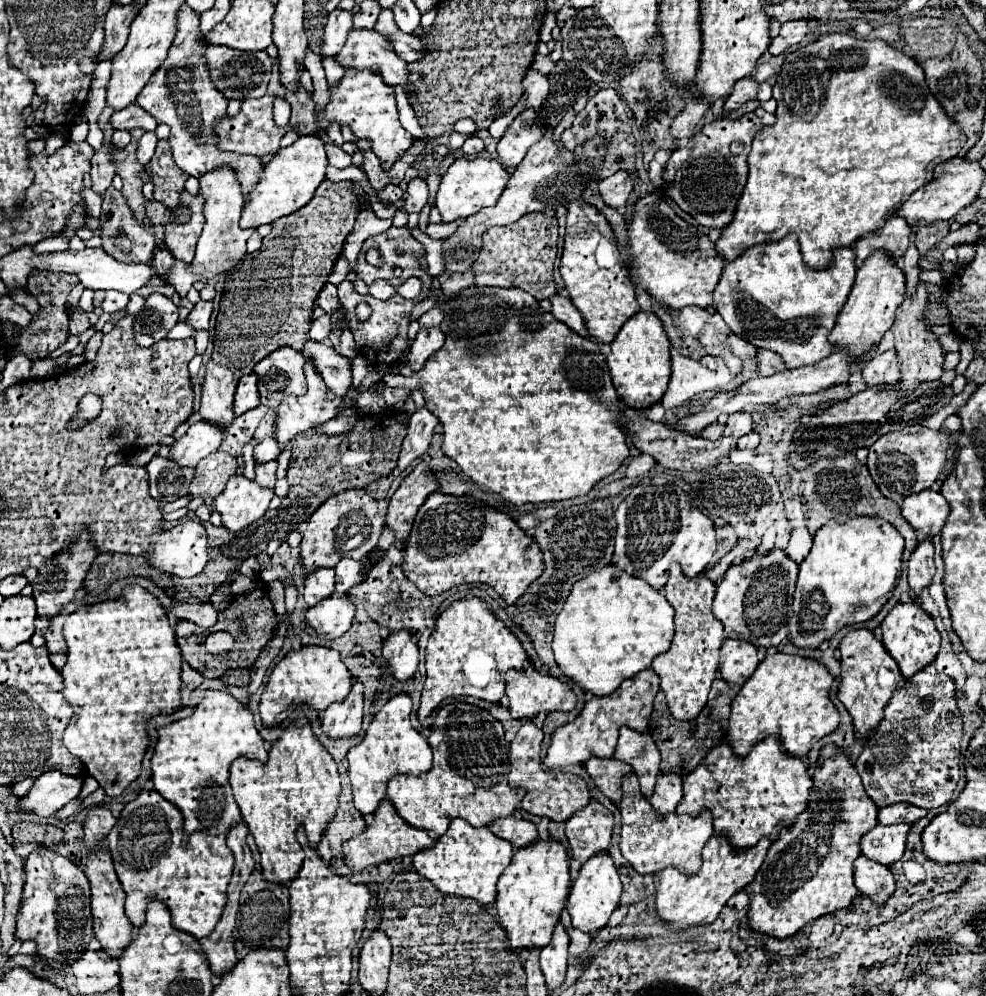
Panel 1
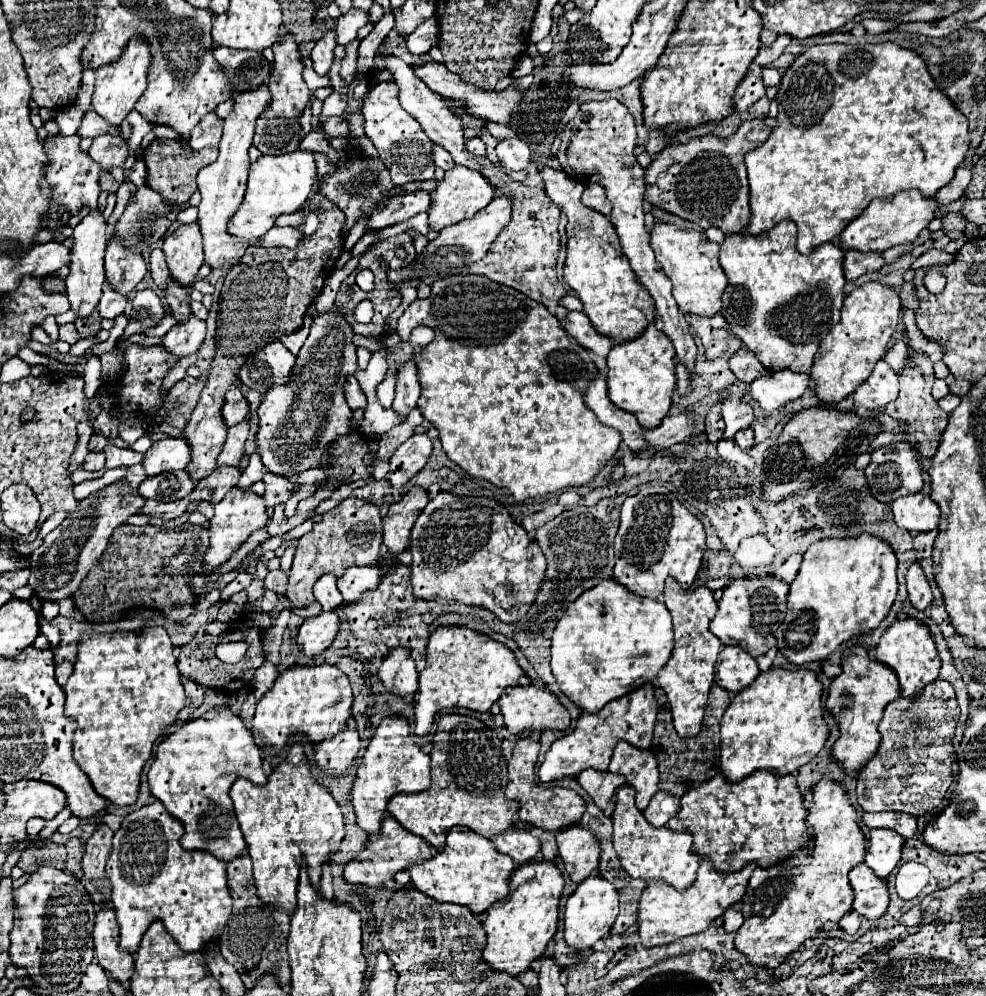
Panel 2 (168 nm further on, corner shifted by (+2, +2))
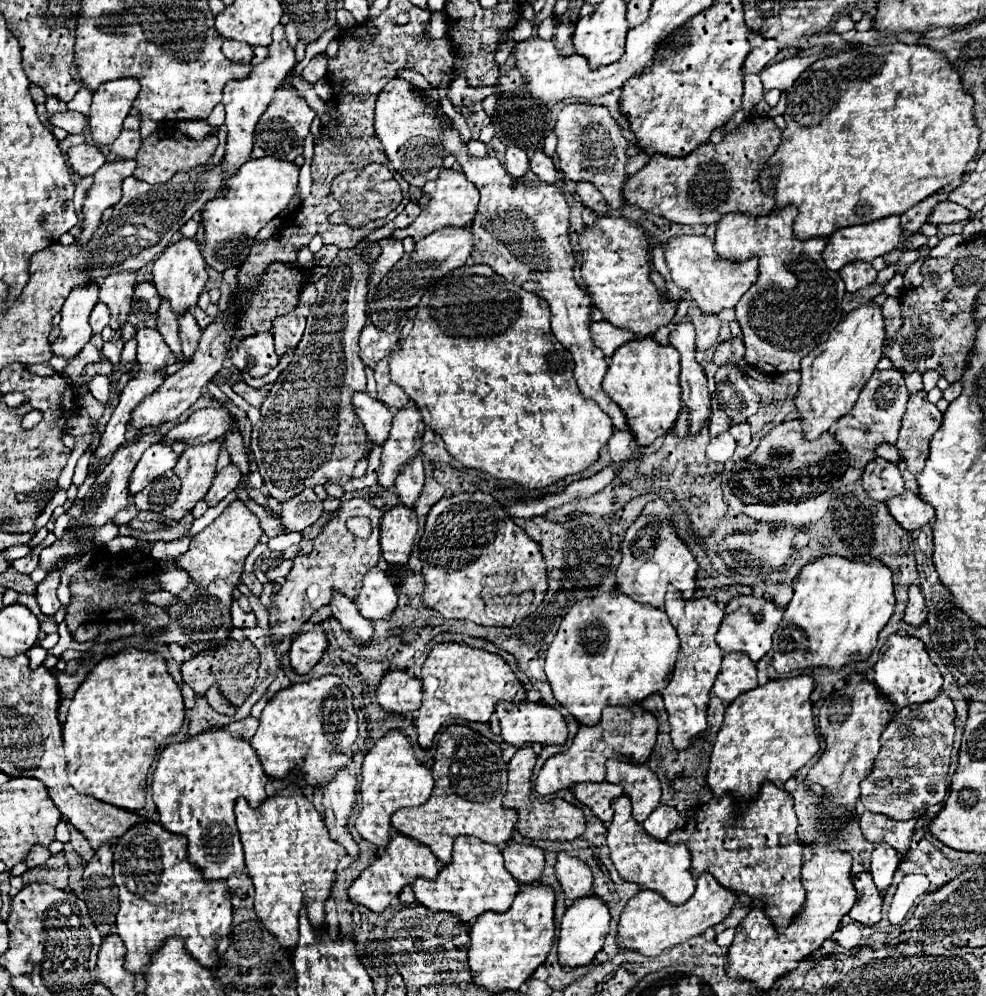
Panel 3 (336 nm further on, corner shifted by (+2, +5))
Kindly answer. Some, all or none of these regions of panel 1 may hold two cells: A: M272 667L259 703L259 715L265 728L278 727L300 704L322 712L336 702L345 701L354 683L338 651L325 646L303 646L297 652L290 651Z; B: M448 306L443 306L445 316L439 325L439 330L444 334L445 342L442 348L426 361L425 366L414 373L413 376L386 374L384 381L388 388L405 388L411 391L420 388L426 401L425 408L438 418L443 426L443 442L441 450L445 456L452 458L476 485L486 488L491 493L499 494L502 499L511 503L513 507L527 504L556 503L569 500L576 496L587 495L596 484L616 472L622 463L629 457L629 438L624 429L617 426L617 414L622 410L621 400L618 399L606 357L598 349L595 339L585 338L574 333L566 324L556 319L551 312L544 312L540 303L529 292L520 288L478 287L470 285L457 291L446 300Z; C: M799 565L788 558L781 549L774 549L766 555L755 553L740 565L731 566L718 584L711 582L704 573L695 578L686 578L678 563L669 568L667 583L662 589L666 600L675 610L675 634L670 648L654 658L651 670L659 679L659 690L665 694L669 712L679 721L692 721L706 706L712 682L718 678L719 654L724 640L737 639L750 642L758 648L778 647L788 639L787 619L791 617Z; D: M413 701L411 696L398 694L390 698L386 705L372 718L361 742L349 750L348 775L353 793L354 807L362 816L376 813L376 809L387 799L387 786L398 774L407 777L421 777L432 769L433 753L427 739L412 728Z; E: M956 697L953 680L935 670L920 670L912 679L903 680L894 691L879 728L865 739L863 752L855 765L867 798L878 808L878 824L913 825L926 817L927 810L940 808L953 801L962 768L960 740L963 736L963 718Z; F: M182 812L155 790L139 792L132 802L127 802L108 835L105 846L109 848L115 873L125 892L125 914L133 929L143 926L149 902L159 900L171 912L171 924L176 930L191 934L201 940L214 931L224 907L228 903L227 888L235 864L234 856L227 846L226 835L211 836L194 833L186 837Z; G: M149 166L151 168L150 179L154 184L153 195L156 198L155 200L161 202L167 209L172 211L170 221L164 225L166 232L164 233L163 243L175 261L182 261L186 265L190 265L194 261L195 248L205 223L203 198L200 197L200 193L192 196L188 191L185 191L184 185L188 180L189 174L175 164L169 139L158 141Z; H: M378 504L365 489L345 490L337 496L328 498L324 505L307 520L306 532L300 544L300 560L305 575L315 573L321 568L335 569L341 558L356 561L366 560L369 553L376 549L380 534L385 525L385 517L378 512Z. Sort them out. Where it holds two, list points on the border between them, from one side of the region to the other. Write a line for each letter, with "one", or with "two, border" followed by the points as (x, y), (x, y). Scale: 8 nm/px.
A: one
B: one
C: two, border (717, 584), (711, 611), (721, 624), (726, 638)
D: one
E: two, border (878, 809), (884, 805), (906, 802), (926, 810)
F: one
G: two, border (185, 191), (180, 195), (177, 206), (171, 209)
H: one

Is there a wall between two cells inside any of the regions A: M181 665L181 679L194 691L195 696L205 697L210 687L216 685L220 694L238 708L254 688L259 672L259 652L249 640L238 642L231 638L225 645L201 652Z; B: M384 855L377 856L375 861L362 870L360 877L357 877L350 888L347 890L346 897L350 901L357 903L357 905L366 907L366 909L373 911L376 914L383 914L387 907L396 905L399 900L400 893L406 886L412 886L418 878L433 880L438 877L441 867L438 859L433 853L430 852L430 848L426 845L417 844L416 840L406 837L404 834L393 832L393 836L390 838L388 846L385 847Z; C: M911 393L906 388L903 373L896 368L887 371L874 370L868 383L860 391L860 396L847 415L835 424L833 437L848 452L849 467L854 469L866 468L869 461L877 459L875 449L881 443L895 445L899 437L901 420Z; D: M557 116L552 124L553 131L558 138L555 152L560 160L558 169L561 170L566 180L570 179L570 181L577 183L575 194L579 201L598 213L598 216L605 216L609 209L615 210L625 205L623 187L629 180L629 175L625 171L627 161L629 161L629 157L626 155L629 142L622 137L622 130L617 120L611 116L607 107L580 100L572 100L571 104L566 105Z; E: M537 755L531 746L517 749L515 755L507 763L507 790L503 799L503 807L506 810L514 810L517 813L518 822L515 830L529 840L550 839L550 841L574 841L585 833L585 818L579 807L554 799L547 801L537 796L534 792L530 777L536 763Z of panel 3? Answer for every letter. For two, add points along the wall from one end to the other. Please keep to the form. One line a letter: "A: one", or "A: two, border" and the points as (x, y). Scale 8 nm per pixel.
A: one
B: one
C: one
D: two, border (577, 183), (581, 181), (590, 183), (610, 208)
E: one

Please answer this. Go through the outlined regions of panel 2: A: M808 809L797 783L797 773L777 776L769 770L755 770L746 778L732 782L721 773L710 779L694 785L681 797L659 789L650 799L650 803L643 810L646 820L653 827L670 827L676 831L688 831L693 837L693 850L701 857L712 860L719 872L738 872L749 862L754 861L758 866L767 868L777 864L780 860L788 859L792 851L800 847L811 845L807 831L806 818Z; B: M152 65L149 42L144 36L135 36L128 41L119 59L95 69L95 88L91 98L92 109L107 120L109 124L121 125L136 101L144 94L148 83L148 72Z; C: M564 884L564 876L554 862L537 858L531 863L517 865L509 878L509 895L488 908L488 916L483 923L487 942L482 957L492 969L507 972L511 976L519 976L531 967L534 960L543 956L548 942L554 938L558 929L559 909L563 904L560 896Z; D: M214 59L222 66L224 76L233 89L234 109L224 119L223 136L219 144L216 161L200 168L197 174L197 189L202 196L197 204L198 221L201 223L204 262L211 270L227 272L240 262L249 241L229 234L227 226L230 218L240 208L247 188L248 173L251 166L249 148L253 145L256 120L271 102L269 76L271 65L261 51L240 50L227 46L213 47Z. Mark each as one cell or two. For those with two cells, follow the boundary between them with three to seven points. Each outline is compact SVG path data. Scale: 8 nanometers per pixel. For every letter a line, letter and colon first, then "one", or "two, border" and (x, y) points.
A: two, border (680, 797), (678, 811), (667, 824)
B: one
C: one
D: two, border (268, 79), (258, 87), (234, 94)

